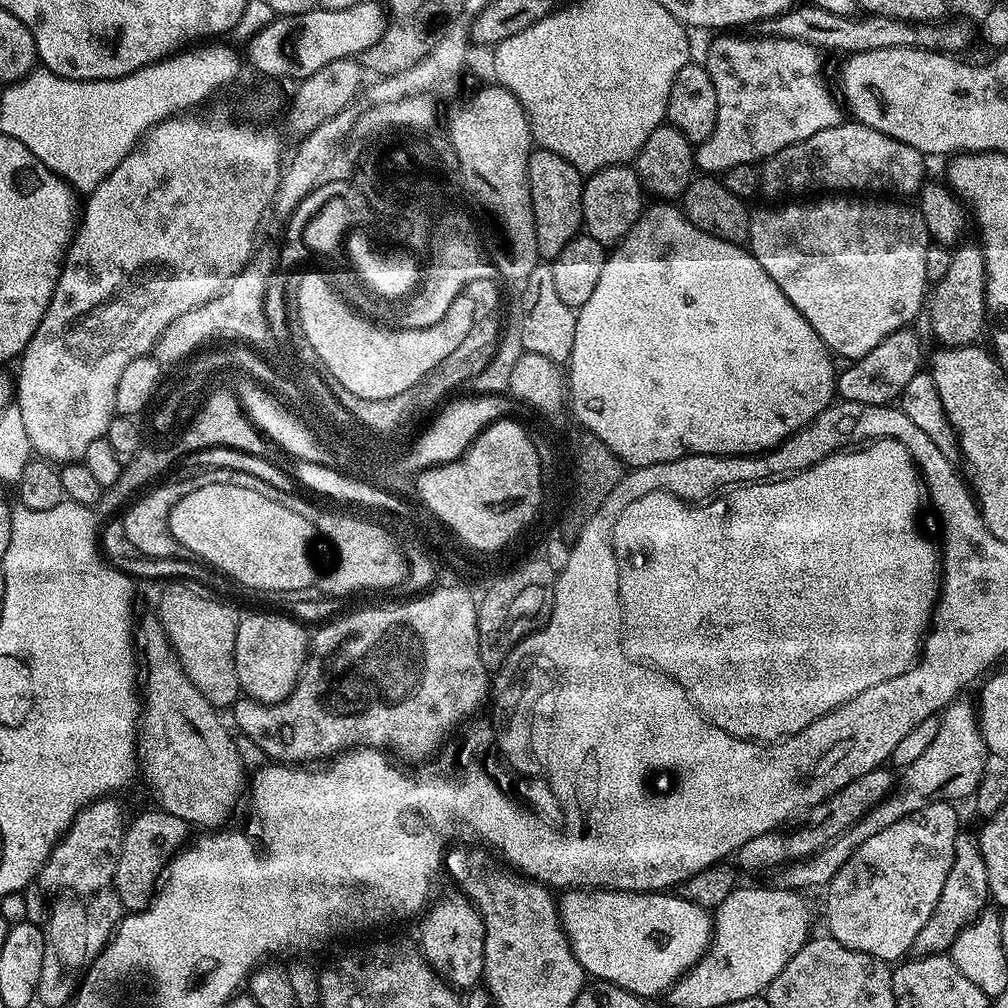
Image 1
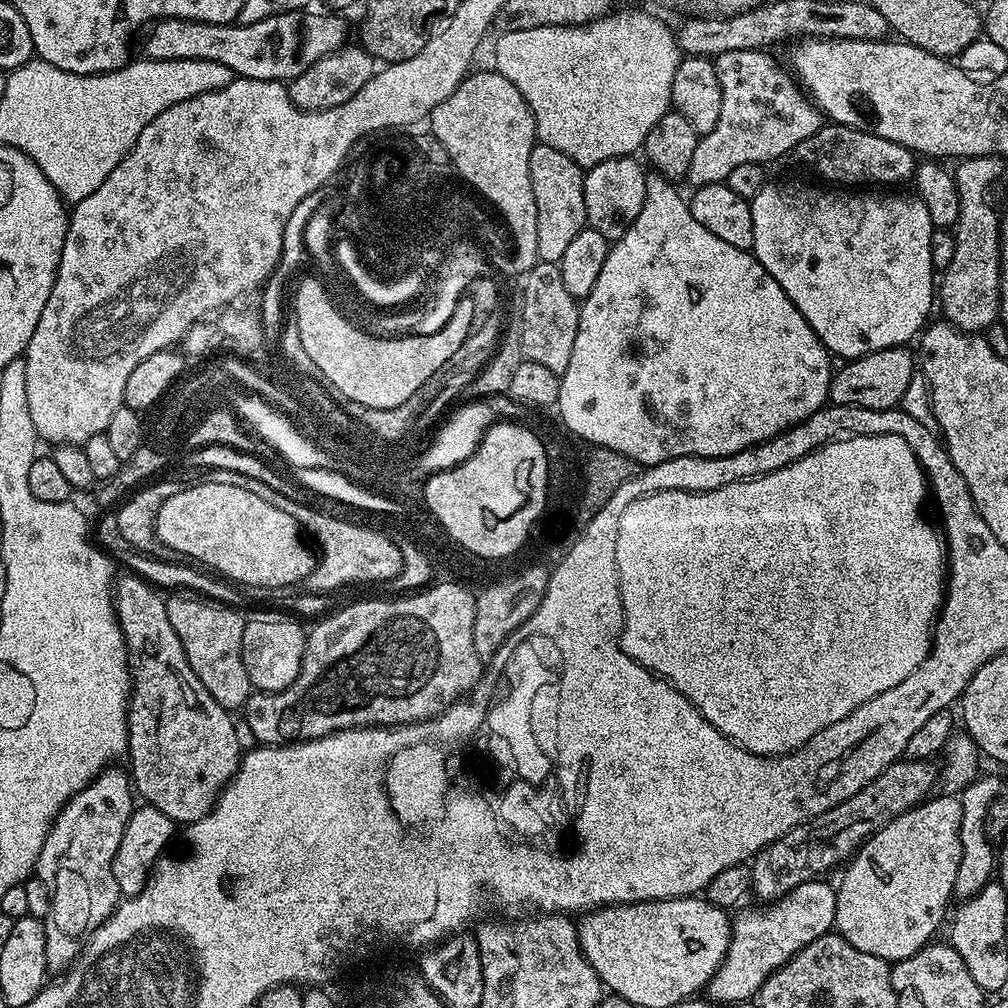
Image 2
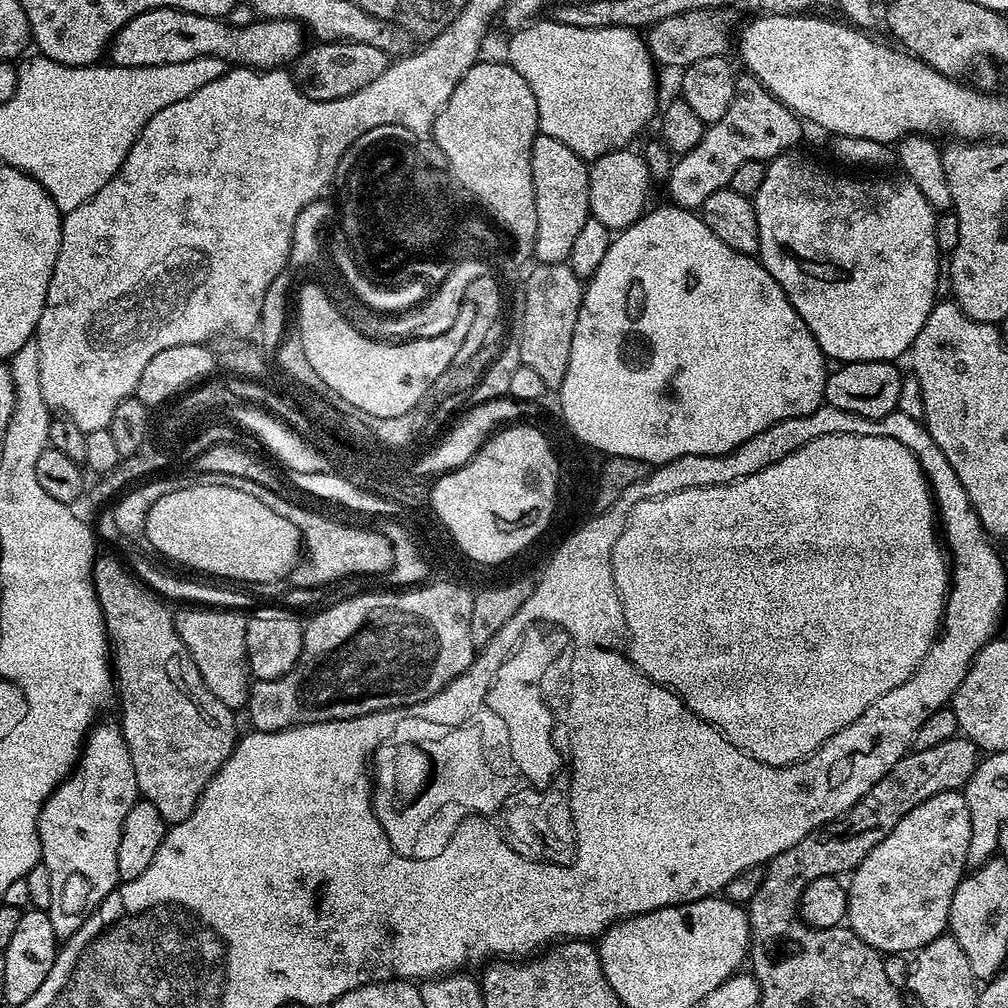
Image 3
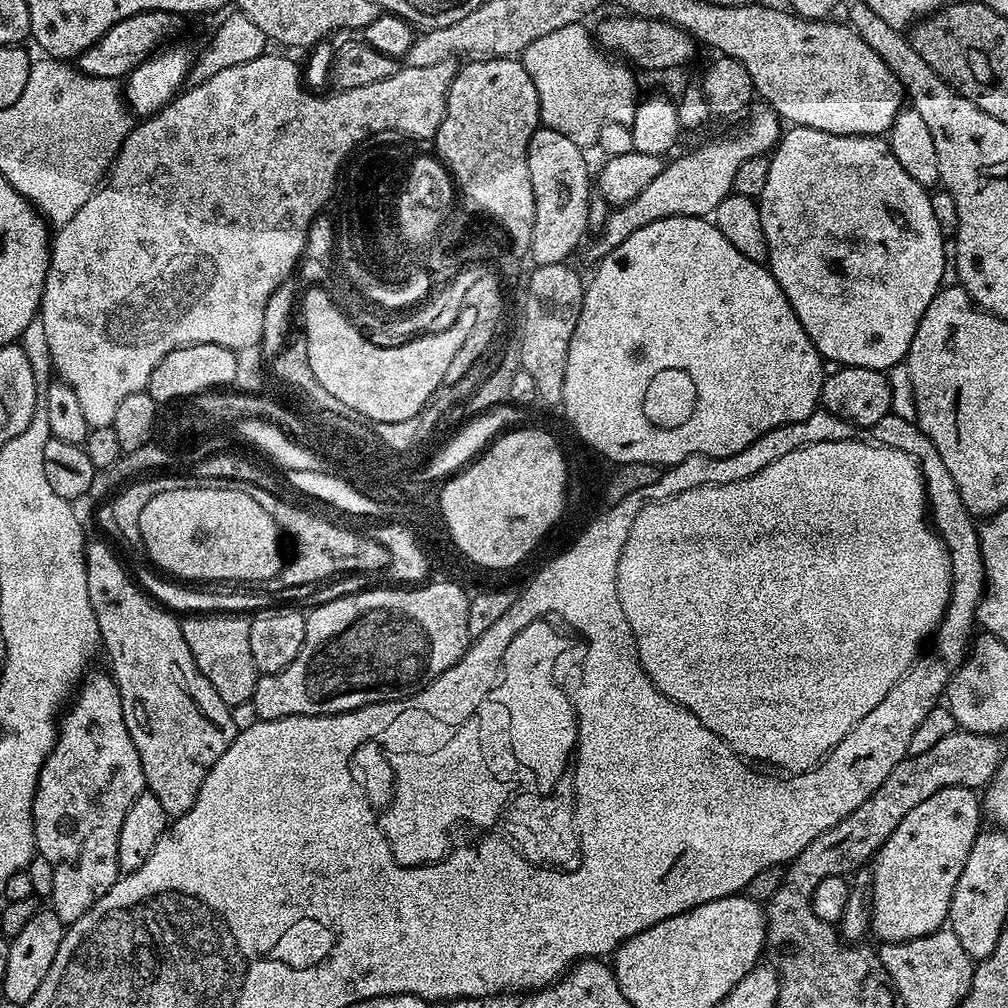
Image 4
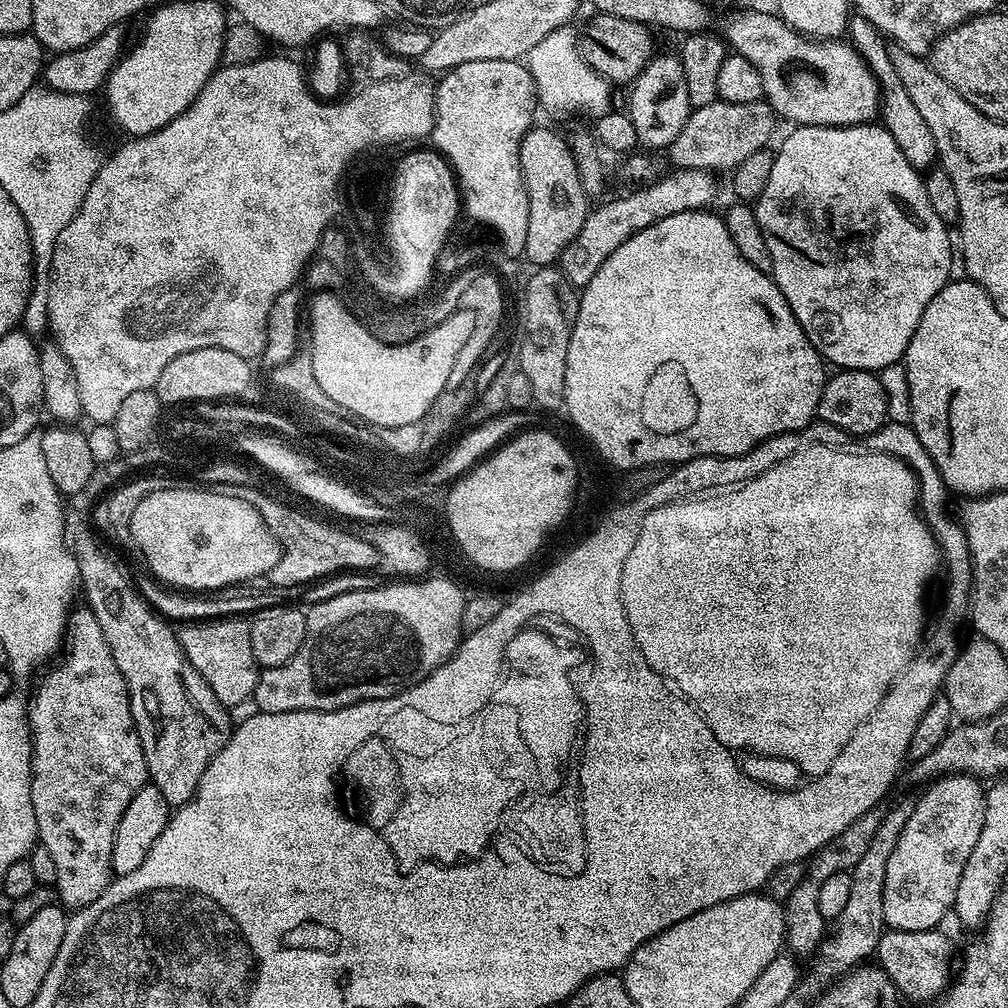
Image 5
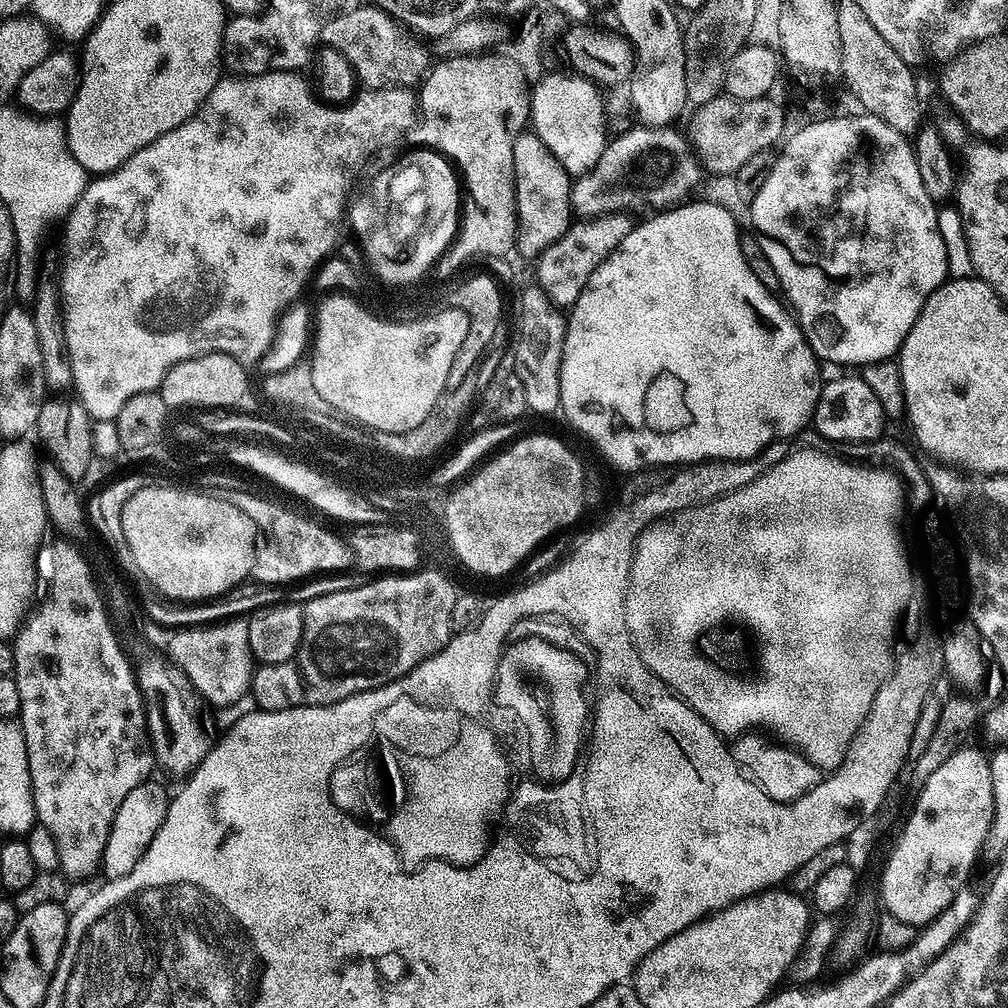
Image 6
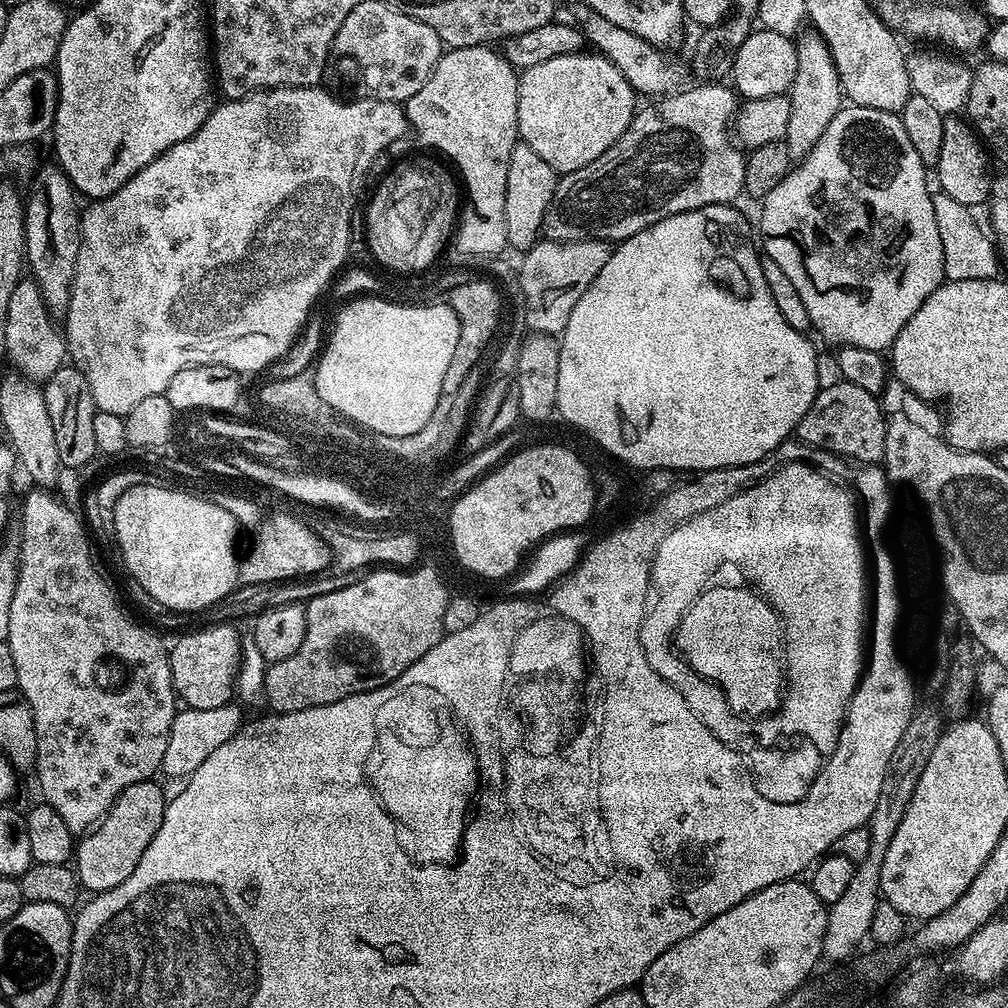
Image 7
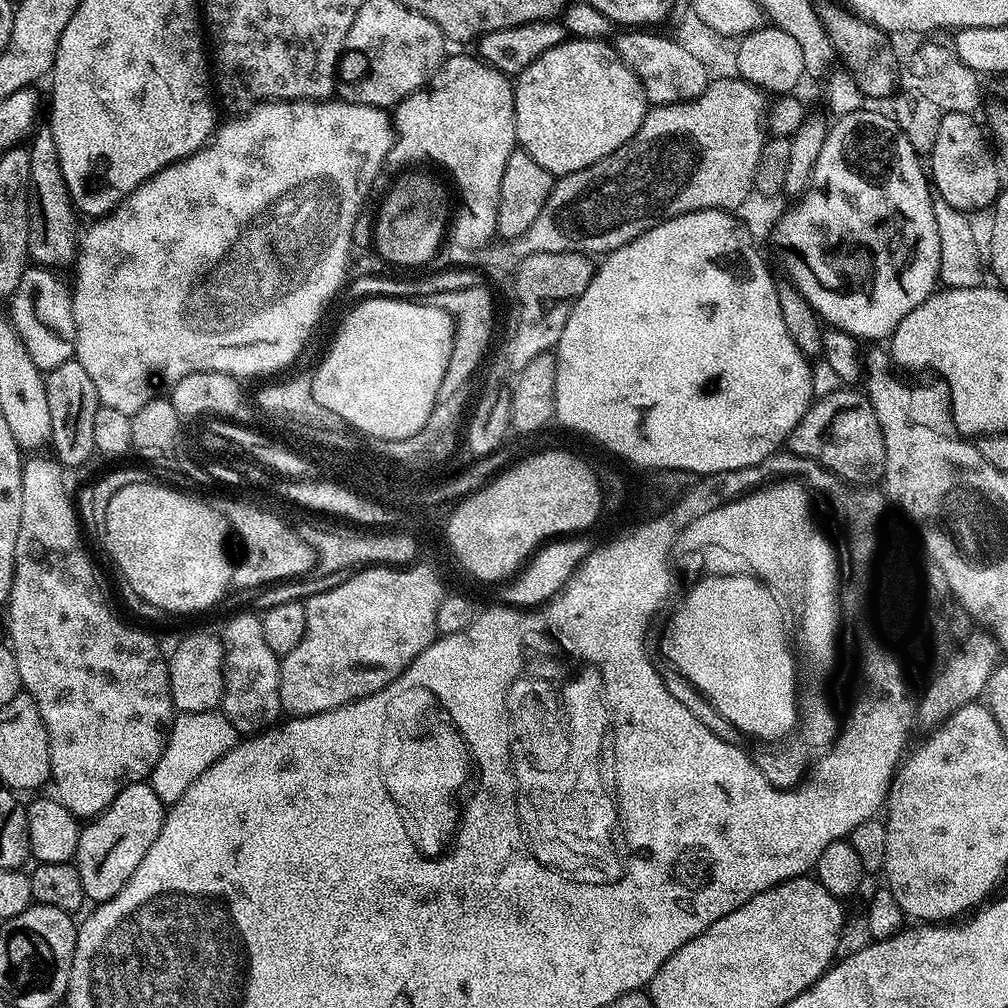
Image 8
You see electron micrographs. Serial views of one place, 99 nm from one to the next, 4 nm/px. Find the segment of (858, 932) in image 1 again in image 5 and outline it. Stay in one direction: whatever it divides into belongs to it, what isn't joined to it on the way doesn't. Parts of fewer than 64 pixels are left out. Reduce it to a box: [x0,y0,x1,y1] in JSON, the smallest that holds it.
[884,774,985,932]

